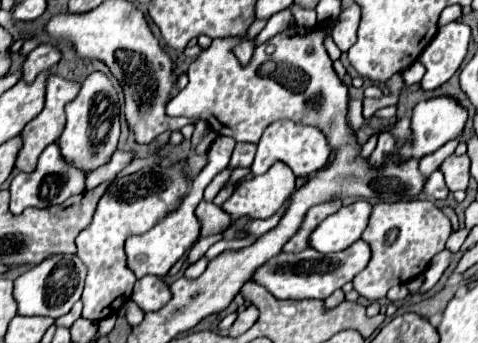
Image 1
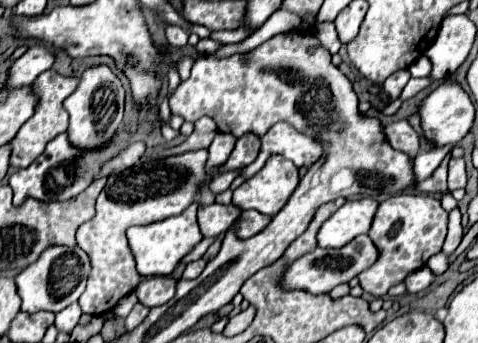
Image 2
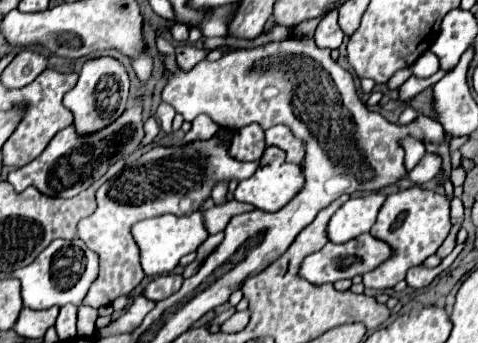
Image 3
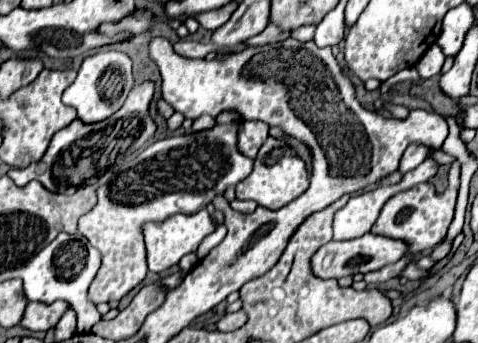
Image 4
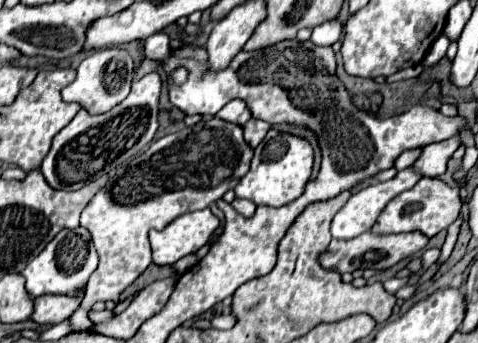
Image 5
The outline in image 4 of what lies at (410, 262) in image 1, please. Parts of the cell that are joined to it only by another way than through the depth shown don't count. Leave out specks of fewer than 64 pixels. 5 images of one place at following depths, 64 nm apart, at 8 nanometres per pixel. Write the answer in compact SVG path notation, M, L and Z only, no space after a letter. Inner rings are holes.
M452 176L450 186L440 194L432 182L422 182L416 188L410 188L410 190L404 190L404 192L394 194L384 204L384 208L382 208L376 224L372 226L372 232L374 234L380 234L380 236L392 236L392 238L406 240L410 244L410 252L394 264L364 274L363 280L366 280L366 284L378 284L378 282L386 282L392 276L401 276L406 264L408 264L408 260L416 252L428 250L434 244L438 244L440 240L444 240L446 230L448 230L448 226L450 226L450 222L454 218L454 206L456 206L458 186L460 186L460 178L454 180L454 176Z

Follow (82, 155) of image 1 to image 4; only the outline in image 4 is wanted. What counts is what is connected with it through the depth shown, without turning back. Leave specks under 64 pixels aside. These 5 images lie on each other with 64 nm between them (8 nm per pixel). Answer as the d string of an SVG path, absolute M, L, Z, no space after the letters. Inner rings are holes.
M100 50L98 54L84 58L75 81L64 90L62 102L76 108L78 118L88 124L94 120L106 120L120 108L120 104L124 104L132 84L132 60L118 50Z

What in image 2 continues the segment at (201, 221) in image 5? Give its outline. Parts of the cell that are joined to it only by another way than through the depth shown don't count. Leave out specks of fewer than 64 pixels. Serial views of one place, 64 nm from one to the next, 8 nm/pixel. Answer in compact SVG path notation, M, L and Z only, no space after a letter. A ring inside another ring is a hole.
M198 202L192 208L186 208L180 216L170 216L166 220L158 220L144 226L128 228L128 242L132 244L132 252L136 252L136 268L142 276L168 276L178 266L178 262L204 238L198 226Z

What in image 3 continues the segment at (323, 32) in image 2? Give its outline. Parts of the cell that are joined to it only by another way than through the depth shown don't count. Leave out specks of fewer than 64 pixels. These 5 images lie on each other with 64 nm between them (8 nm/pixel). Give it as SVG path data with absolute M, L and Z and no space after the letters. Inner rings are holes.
M338 8L330 10L318 24L314 40L322 48L338 48L344 40L344 32L338 28Z

